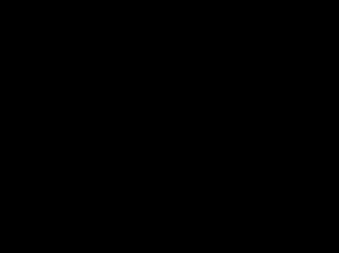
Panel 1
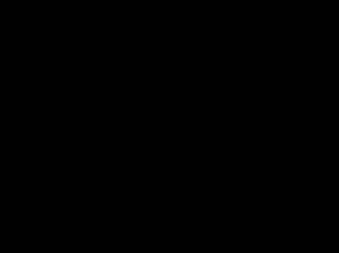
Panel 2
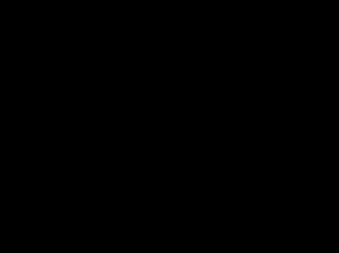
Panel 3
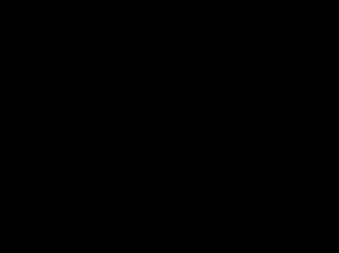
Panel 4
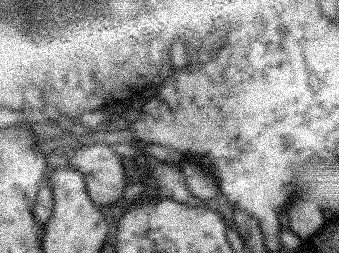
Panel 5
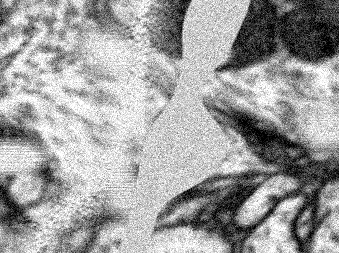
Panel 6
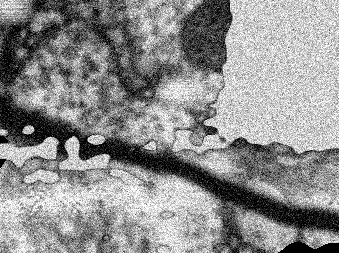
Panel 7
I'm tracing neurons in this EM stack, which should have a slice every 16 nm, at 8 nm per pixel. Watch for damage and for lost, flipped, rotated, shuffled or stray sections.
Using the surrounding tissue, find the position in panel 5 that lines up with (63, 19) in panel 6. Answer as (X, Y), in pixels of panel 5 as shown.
(268, 28)

